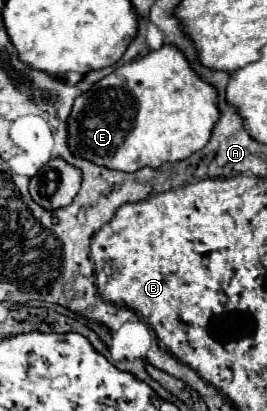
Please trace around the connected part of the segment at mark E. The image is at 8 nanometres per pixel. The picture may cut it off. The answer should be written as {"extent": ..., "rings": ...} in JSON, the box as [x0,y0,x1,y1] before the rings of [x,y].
{"extent":[68,46,220,174],"rings":[[[162,46],[160,50],[116,68],[110,76],[102,78],[88,92],[74,100],[72,112],[68,116],[68,148],[74,156],[110,170],[122,170],[130,174],[146,166],[158,170],[166,162],[184,160],[204,148],[214,124],[220,118],[216,100],[216,90],[200,80],[182,52],[174,46]]]}

